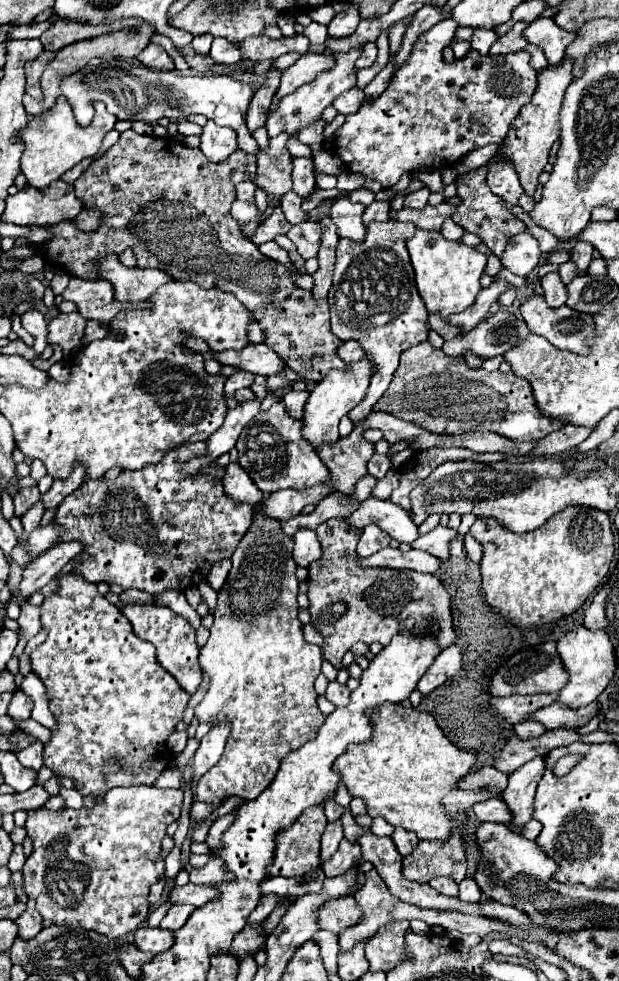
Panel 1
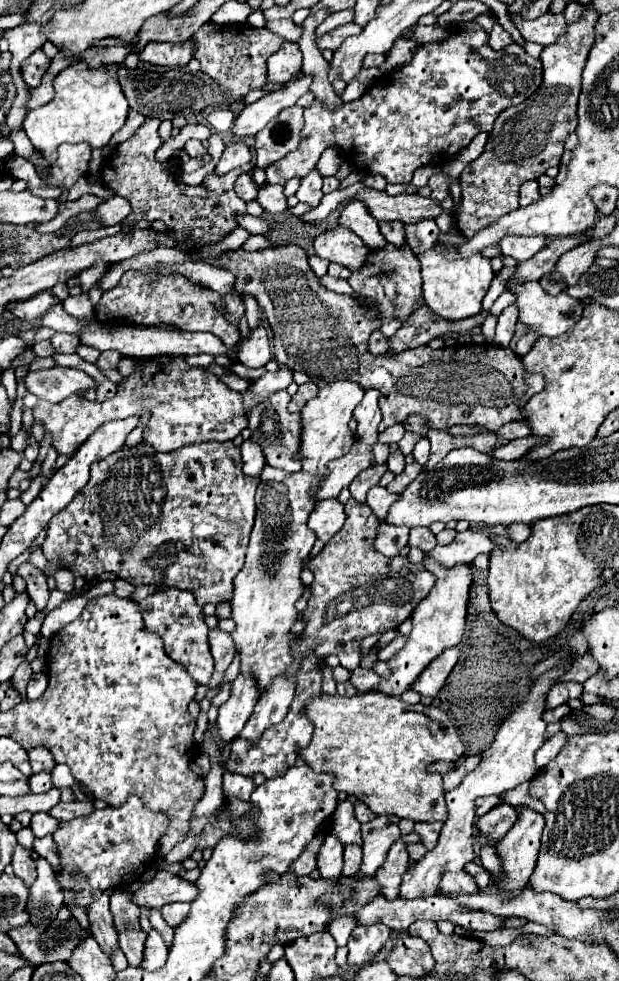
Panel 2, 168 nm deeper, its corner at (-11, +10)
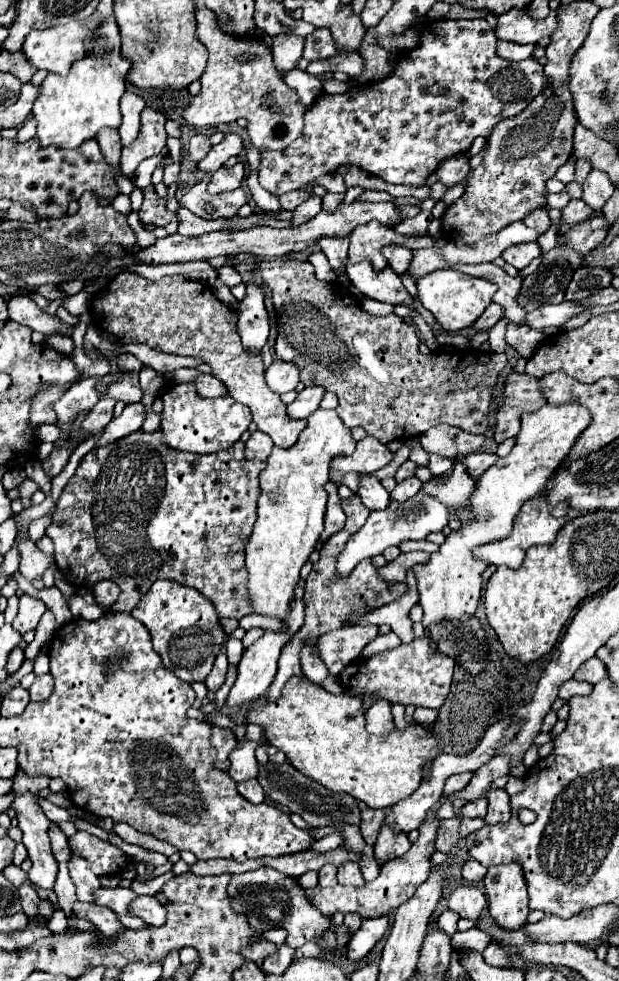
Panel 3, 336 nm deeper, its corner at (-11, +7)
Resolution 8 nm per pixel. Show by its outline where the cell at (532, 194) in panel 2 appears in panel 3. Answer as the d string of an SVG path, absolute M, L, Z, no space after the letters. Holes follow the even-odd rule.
M543 207L543 209L535 209L531 215L527 215L527 217L525 217L525 223L527 223L529 227L533 227L535 231L541 231L541 233L545 233L545 231L549 229L549 225L551 225L545 207Z

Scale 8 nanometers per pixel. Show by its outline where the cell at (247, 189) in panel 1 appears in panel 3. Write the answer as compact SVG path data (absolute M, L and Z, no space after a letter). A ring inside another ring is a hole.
M205 173L204 178L181 197L181 205L203 219L235 217L237 209L247 203L247 193L243 189L237 189L221 195L209 195L207 185L211 175L211 173Z

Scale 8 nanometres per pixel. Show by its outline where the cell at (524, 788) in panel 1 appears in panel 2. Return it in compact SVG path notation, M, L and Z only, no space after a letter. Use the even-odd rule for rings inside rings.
M523 806L519 810L517 822L497 844L497 854L503 860L505 872L505 878L497 880L497 886L501 890L517 894L527 886L537 862L543 826L545 820L539 812L531 810L529 806Z

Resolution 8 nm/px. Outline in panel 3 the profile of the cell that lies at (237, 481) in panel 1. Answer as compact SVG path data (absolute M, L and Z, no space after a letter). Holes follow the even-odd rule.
M255 431L251 433L249 441L245 443L245 457L247 459L259 459L259 461L265 461L273 449L273 441L269 439L269 435L261 433L261 431Z

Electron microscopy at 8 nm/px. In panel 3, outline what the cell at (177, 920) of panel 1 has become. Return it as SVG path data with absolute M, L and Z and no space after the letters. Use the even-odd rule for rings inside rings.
M137 897L129 905L129 915L143 919L147 925L159 927L165 923L165 907L155 897Z

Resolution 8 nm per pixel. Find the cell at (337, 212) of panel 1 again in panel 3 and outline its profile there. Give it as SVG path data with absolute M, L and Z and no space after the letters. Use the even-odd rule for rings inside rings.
M367 223L359 225L353 229L351 245L349 245L349 259L353 263L369 261L375 271L383 271L387 267L387 261L381 253L385 245L401 245L411 251L415 249L429 248L435 245L435 239L432 236L424 237L405 237L395 233L389 227L381 227L381 223Z

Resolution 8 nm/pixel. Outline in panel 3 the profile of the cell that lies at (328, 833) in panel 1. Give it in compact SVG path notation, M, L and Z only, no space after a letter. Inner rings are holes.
M325 865L319 871L319 887L335 887L337 885L337 867L335 865Z

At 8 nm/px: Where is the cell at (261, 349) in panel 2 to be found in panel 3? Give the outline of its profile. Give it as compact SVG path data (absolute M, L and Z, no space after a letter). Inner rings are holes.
M247 283L247 295L239 303L239 335L247 351L261 353L263 345L269 337L269 313L265 307L265 291L255 285Z

